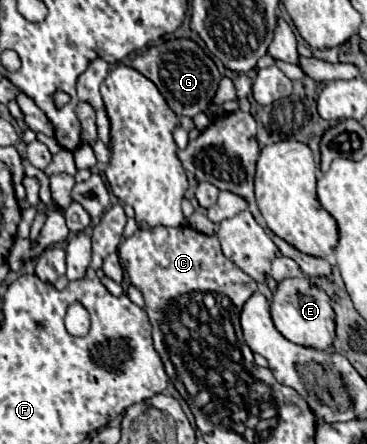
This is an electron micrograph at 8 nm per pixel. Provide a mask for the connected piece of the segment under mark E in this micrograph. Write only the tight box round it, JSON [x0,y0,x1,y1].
[271,278,335,350]

